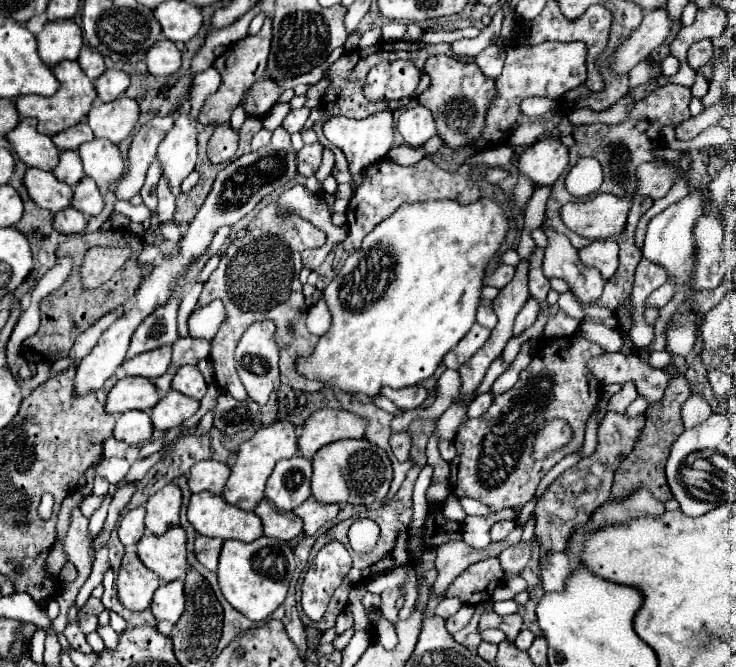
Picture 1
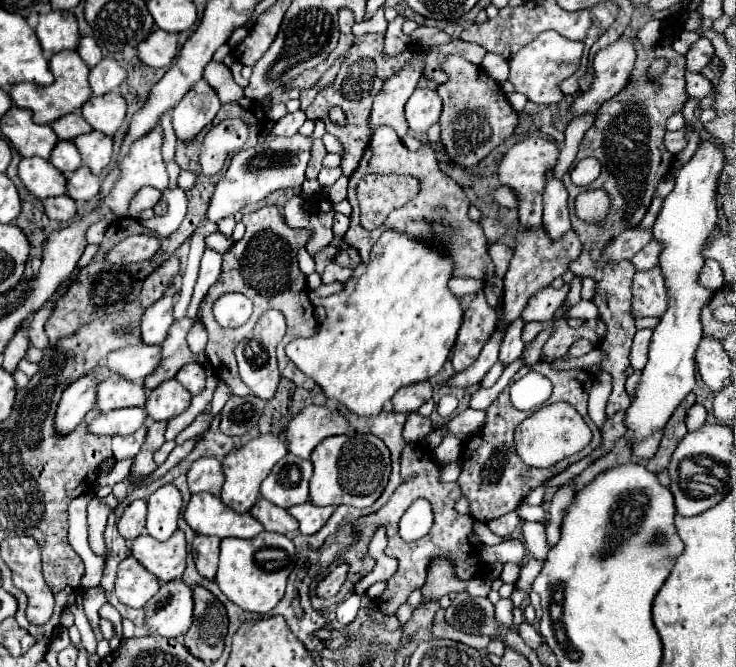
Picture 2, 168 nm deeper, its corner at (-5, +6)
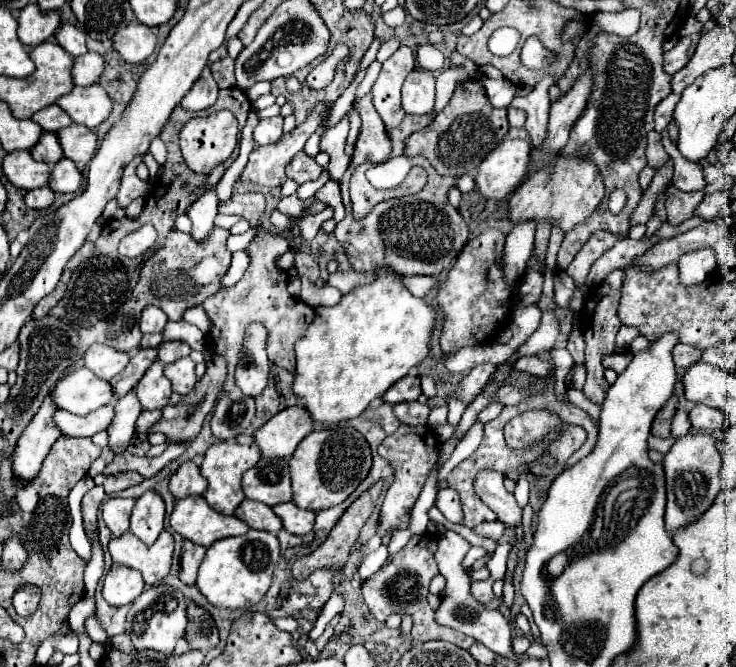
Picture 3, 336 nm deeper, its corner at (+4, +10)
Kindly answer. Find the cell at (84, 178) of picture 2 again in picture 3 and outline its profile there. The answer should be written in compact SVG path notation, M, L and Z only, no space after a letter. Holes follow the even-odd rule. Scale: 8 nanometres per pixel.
M68 158L58 160L52 174L50 174L48 186L54 192L78 192L80 184L82 184L82 174L74 166L74 162Z

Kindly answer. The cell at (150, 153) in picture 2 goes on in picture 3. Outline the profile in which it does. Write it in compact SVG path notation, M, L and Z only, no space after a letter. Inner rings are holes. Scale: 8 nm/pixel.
M142 156L134 158L134 160L126 166L126 170L124 170L122 184L120 184L120 190L118 190L118 194L116 194L116 198L118 198L118 202L120 202L122 206L128 206L134 198L146 196L146 194L150 192L150 180L140 180L140 178L136 176L136 166L138 166L140 162L142 162Z

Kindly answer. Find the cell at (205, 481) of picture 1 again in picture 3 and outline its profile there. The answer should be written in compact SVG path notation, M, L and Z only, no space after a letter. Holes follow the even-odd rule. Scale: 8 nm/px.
M184 462L178 472L172 474L170 478L170 494L174 496L174 500L182 500L186 496L202 496L204 498L204 490L206 490L206 478L200 474L198 464L194 462Z

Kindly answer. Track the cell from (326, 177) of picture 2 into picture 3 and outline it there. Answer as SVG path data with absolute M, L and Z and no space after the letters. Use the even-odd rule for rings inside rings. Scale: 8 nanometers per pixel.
M324 170L322 176L320 176L318 180L314 180L314 182L306 182L306 184L300 184L298 190L296 190L296 196L298 196L300 200L308 200L308 198L312 198L312 196L316 194L316 190L320 190L326 182L328 182L328 174L326 174L326 170Z

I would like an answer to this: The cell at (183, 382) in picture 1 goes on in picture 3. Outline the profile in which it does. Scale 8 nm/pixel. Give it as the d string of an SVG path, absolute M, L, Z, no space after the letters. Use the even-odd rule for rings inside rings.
M180 358L168 366L164 366L164 374L172 384L172 390L178 394L188 394L196 384L194 362L190 358Z

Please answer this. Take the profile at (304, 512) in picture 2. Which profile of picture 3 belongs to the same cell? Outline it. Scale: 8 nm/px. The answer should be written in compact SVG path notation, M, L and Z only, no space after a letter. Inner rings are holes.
M286 502L286 504L276 504L274 506L276 516L282 520L282 526L286 532L296 534L296 536L304 536L312 530L314 526L314 518L316 512L312 510L302 510L298 508L294 502Z

